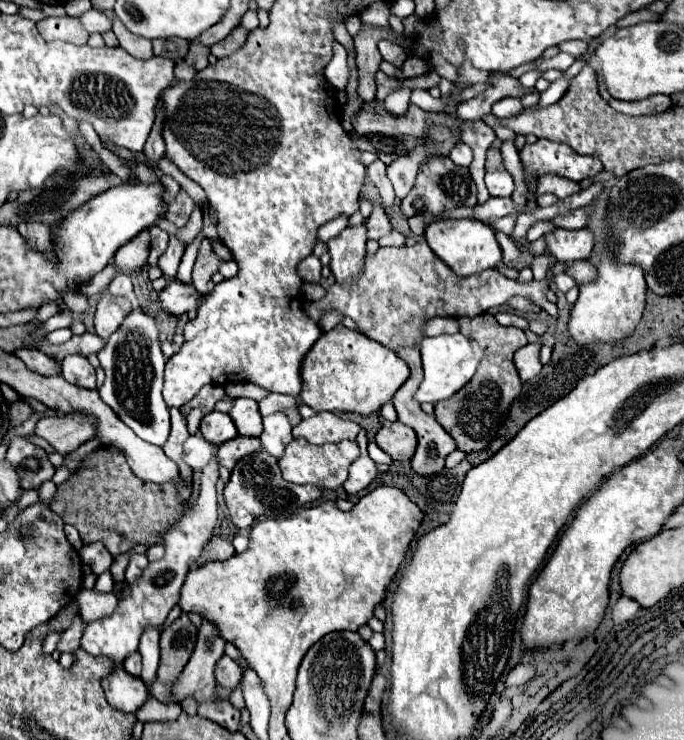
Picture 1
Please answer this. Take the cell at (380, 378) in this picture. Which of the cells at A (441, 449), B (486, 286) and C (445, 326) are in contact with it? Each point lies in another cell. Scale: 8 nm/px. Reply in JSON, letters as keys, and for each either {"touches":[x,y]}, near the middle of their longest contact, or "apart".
{"A":{"touches":[406,378]},"B":{"touches":[378,342]},"C":"apart"}

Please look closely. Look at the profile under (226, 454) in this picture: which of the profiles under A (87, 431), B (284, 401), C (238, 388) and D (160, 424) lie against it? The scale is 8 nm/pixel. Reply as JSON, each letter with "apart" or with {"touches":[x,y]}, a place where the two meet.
{"A":"apart","B":"apart","C":"apart","D":"apart"}

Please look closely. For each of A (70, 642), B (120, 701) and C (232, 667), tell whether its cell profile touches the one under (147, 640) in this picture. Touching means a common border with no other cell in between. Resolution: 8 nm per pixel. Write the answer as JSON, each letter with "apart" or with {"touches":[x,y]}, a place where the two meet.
{"A":"apart","B":{"touches":[143,681]},"C":"apart"}

